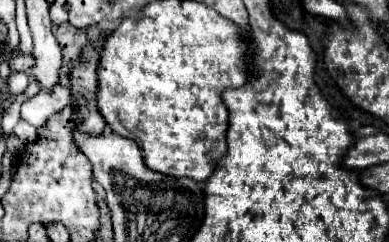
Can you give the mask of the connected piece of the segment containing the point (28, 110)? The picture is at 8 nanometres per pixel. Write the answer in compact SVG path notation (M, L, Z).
M57 84L57 88L53 88L53 92L37 92L33 98L25 100L21 106L21 116L23 116L23 120L27 120L35 128L39 128L39 120L45 120L47 116L51 116L71 104L69 90Z

